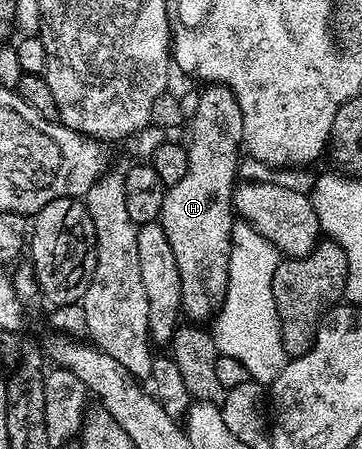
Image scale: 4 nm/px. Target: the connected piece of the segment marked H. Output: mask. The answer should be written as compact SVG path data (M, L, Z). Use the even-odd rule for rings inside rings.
M210 83L202 90L197 113L189 120L191 126L191 144L188 143L187 175L179 183L165 191L163 208L159 223L171 244L181 276L182 311L193 322L205 322L212 319L220 310L226 296L229 279L230 244L233 240L235 211L232 204L233 191L237 186L237 177L241 163L241 143L244 139L243 116L235 94L225 85Z

